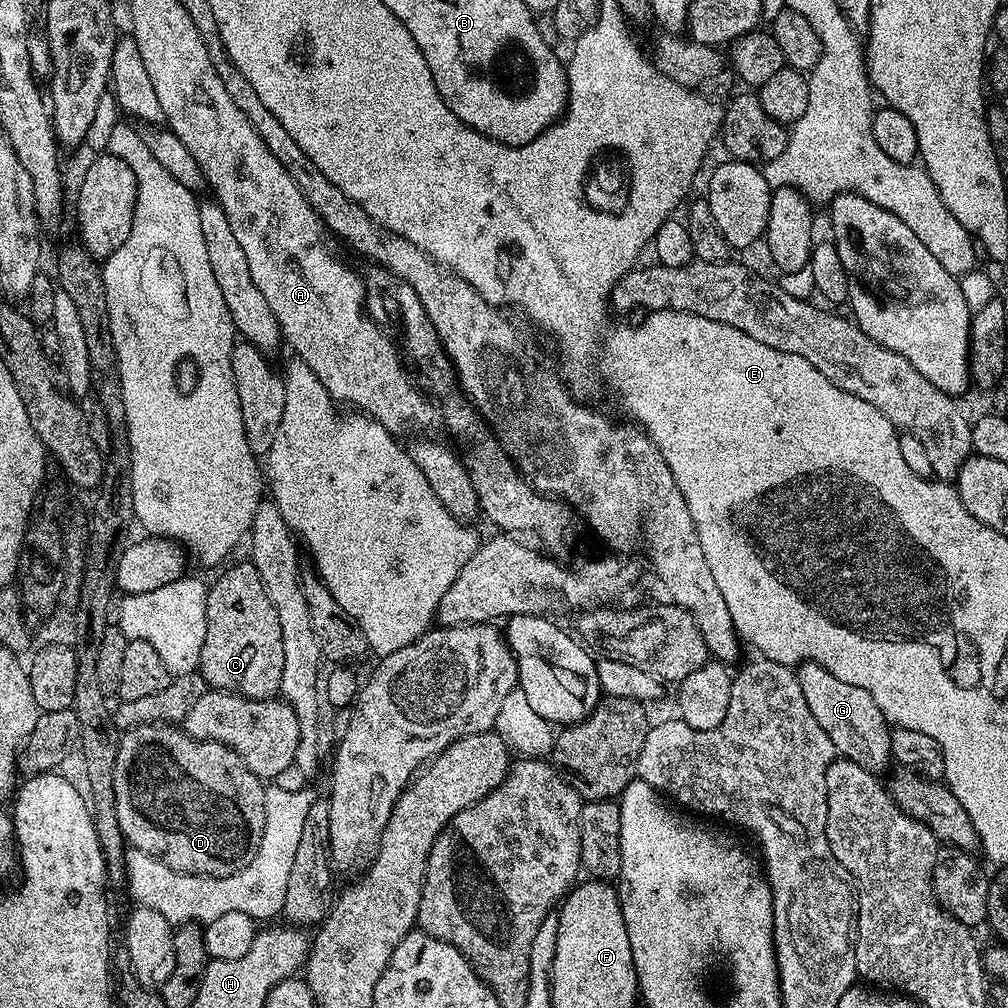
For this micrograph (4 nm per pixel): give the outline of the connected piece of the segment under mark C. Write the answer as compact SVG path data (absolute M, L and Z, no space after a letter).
M252 563L230 564L208 589L206 642L202 642L198 671L209 689L232 692L248 700L270 700L282 686L278 610L274 610L274 602L270 602L270 594L266 594L266 586L262 586L262 578Z

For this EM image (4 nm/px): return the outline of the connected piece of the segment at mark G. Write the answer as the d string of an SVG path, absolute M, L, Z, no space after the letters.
M811 662L801 663L796 677L810 714L814 714L818 726L830 734L830 742L834 742L837 753L843 759L863 764L869 770L879 769L879 764L889 763L892 751L887 715L878 708L874 698L862 690L862 686L850 686L848 680L834 678L830 670Z

